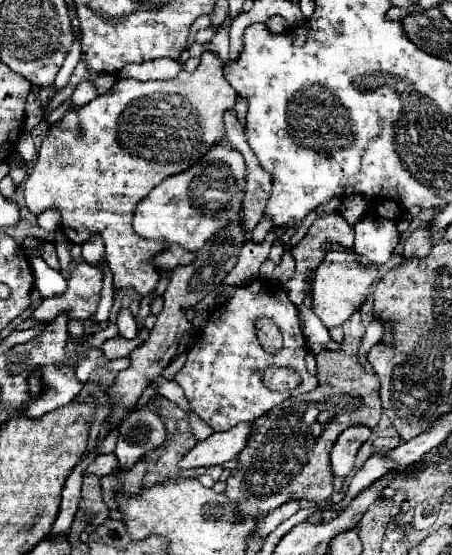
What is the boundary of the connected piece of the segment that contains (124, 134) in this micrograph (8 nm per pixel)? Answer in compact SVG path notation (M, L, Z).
M205 50L195 72L181 70L173 80L149 82L121 78L109 92L97 96L93 102L81 108L69 108L59 122L49 124L49 132L39 148L37 162L33 164L31 174L25 180L27 208L33 214L39 214L47 208L59 210L63 218L63 234L73 244L85 244L89 238L101 236L107 246L107 264L113 272L113 284L117 288L133 286L141 298L149 296L155 290L159 272L149 260L151 256L165 250L165 246L141 240L137 238L137 234L133 234L133 206L137 206L137 202L145 198L145 194L153 190L161 180L191 168L213 144L225 138L223 112L235 106L237 94L223 76L225 72L219 54Z

